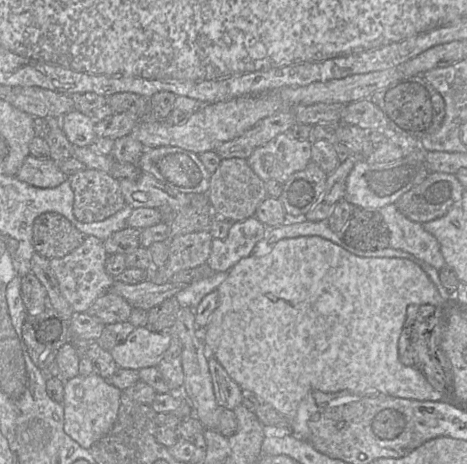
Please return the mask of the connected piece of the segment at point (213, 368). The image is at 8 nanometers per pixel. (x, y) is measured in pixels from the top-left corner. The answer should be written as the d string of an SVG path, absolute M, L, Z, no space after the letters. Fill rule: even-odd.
M209 356L208 365L217 404L233 411L243 402L241 388L214 357Z

